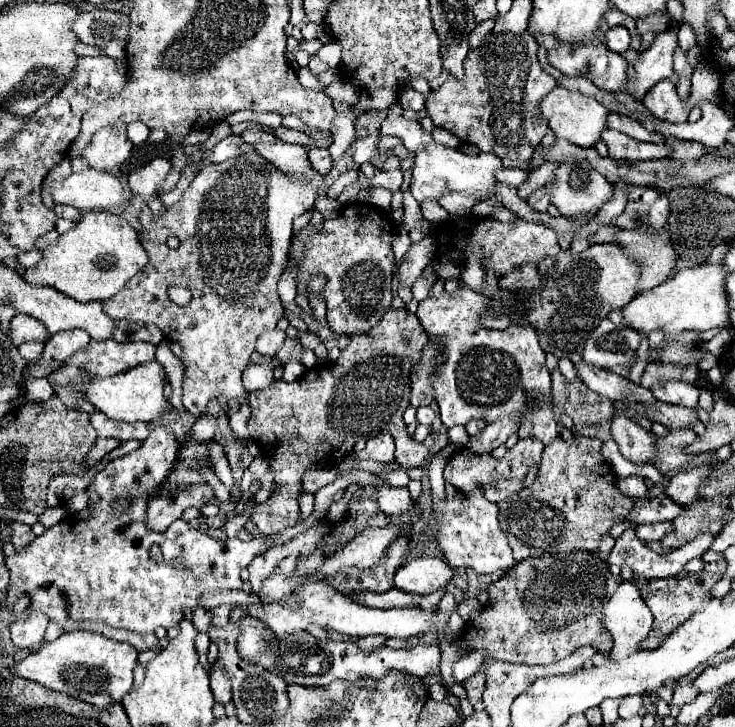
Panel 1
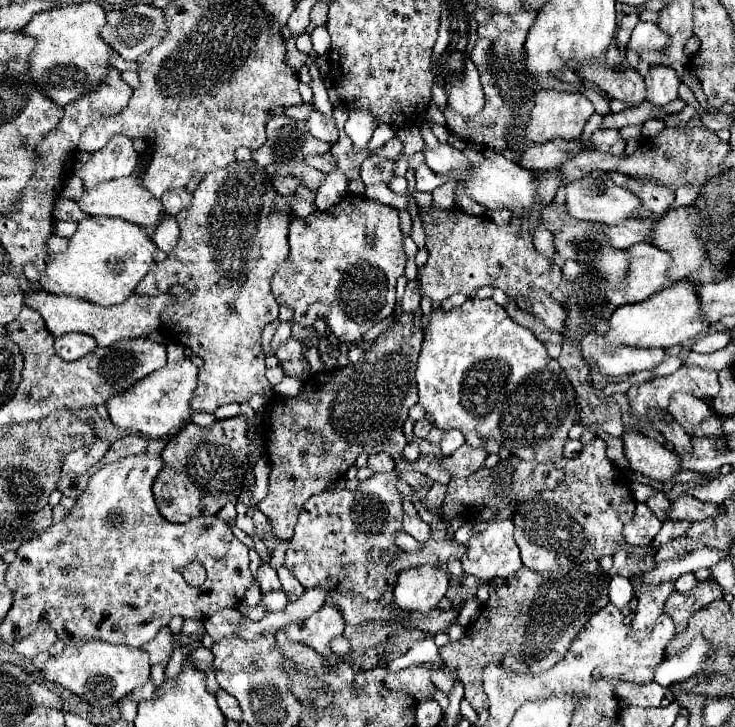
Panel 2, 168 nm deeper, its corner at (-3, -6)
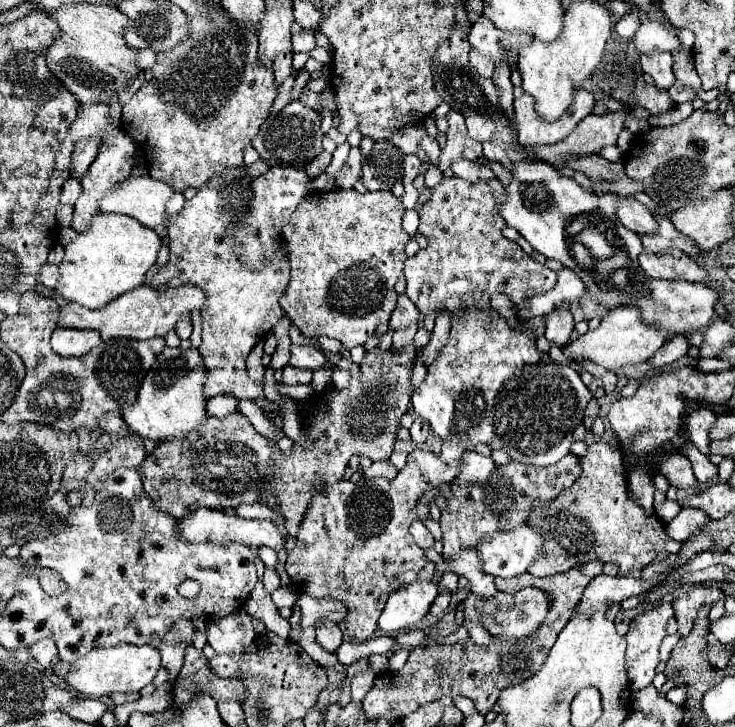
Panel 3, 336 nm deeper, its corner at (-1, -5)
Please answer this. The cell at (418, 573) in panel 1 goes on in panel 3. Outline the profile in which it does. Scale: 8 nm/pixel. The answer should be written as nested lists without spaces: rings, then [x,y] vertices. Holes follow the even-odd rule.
[[[415,581],[401,585],[389,595],[379,619],[379,627],[385,633],[397,633],[399,629],[415,625],[429,611],[437,595],[439,585],[433,581]]]

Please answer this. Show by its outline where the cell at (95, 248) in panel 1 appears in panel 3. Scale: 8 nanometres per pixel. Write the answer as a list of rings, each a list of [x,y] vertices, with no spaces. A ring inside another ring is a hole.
[[[97,213],[89,229],[81,231],[67,247],[59,265],[55,291],[67,301],[77,301],[89,309],[99,309],[115,297],[143,285],[145,273],[155,265],[161,239],[153,229],[137,223],[127,215]]]

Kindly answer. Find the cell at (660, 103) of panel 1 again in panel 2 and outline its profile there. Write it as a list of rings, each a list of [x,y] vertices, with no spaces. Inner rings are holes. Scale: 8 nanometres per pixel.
[[[651,66],[649,72],[645,74],[645,84],[647,84],[647,100],[651,104],[663,106],[679,98],[677,90],[681,78],[669,66]]]

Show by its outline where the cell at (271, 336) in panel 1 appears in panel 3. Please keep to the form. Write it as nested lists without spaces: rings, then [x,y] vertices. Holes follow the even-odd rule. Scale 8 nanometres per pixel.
[[[291,345],[289,365],[315,371],[317,367],[325,367],[325,363],[327,363],[327,359],[319,349],[315,349],[311,345]]]

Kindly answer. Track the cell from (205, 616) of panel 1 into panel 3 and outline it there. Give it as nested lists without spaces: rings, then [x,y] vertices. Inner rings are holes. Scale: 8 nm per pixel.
[[[241,609],[227,617],[211,619],[207,623],[207,641],[217,653],[245,651],[255,641],[251,617]]]

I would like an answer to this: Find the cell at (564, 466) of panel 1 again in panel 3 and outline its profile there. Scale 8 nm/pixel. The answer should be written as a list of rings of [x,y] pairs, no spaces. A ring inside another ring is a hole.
[[[605,439],[587,447],[587,453],[581,457],[581,477],[569,489],[561,491],[553,501],[533,505],[527,525],[543,537],[543,557],[527,569],[535,577],[563,573],[593,559],[615,561],[621,573],[639,575],[657,557],[665,559],[681,549],[681,543],[665,535],[663,521],[645,515],[629,499],[621,453],[613,451]]]

